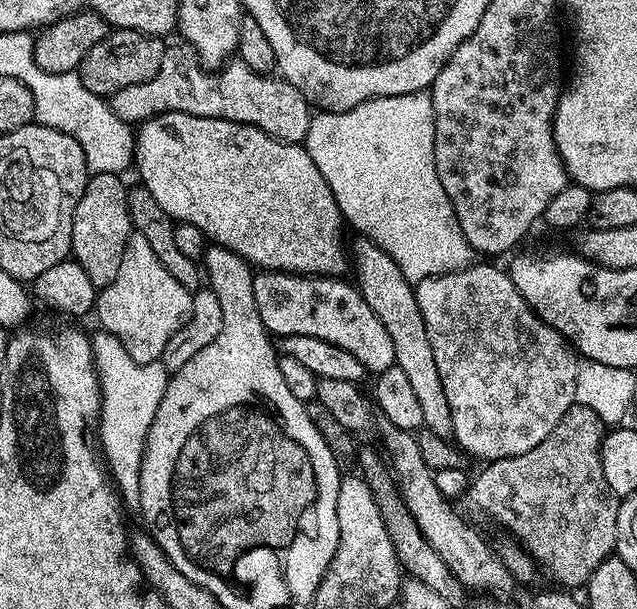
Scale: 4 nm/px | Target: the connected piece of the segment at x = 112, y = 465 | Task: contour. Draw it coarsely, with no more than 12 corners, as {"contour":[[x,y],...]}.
{"contour":[[91,335],[99,451],[124,506],[171,375],[119,337]]}

